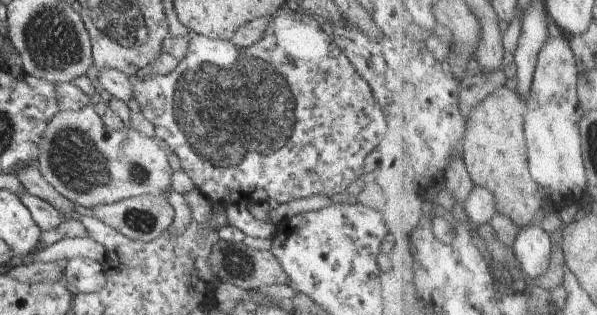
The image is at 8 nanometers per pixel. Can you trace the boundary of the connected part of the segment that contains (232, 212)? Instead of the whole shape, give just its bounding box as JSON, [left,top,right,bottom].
[226,204,277,241]

